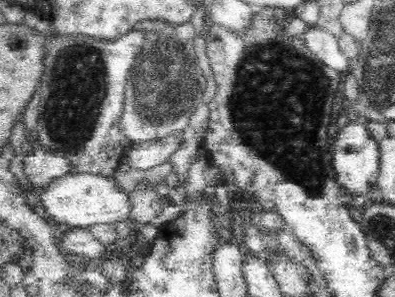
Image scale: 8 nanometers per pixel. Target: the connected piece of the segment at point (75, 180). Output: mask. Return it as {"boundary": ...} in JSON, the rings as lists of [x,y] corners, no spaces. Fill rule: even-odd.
{"boundary":[[[92,172],[65,174],[41,190],[39,196],[49,216],[75,229],[87,229],[95,224],[121,224],[131,220],[130,212],[134,208],[130,193],[125,192],[113,176]]]}

